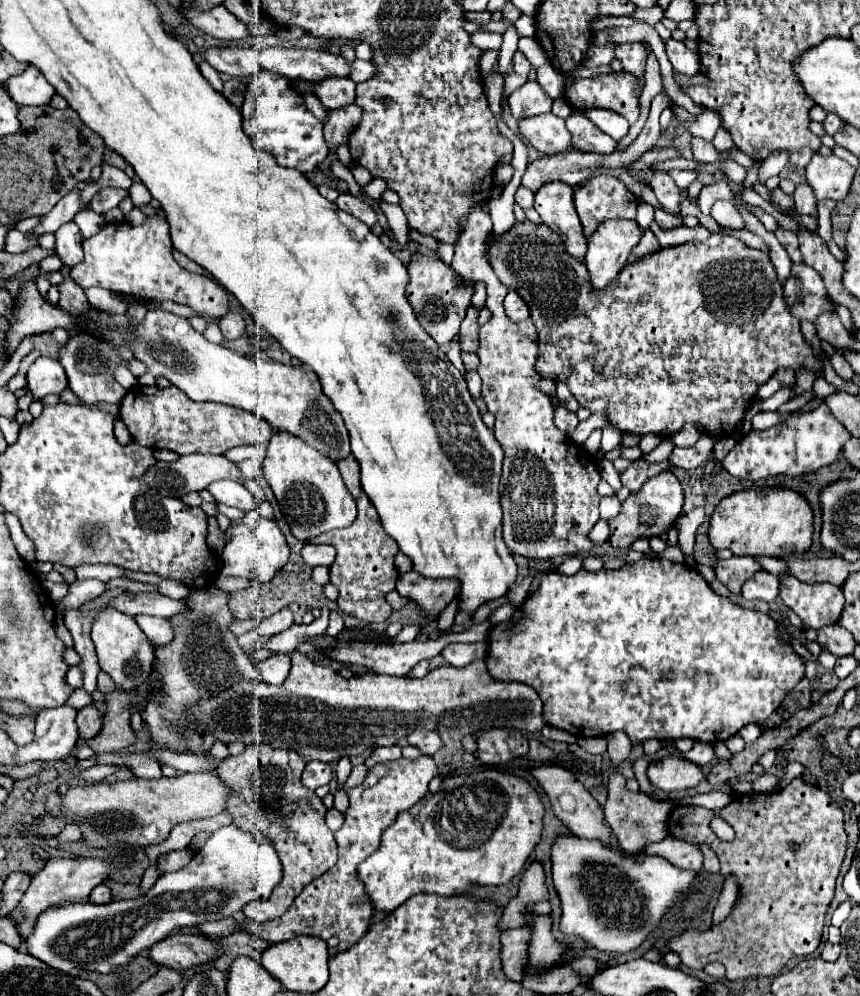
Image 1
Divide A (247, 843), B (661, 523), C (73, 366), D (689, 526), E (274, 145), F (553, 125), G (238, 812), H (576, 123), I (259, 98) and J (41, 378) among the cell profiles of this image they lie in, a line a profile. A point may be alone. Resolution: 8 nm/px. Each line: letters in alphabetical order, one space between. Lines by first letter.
A
B
C
D
E I
F
G
H
J

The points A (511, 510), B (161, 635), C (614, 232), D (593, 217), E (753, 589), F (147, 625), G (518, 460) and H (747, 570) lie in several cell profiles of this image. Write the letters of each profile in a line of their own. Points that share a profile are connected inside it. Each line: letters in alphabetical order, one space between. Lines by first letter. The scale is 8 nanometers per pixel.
A G
B F
C
D
E
H

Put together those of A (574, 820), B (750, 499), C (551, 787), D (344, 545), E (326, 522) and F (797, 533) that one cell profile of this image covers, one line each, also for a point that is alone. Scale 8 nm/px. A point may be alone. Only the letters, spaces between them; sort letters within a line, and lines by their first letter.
A C
B F
D
E

